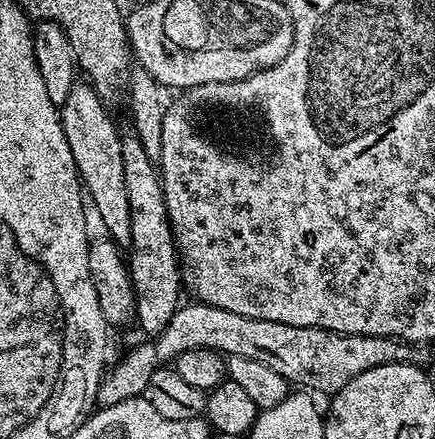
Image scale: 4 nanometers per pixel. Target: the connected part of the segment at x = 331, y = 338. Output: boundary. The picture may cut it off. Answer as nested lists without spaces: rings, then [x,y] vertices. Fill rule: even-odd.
[[[182,303],[160,333],[146,339],[146,344],[131,349],[114,368],[112,365],[102,375],[96,398],[100,407],[115,406],[115,402],[142,395],[147,382],[151,382],[151,374],[155,374],[157,368],[176,361],[183,350],[210,348],[226,357],[238,356],[263,362],[263,366],[271,366],[271,370],[289,381],[290,385],[326,394],[347,386],[347,382],[363,374],[363,370],[410,359],[410,345],[394,340],[392,336],[352,336],[322,328],[287,326],[283,322],[267,322],[247,318],[243,314],[231,314],[231,310],[223,310],[219,306],[192,303]]]

